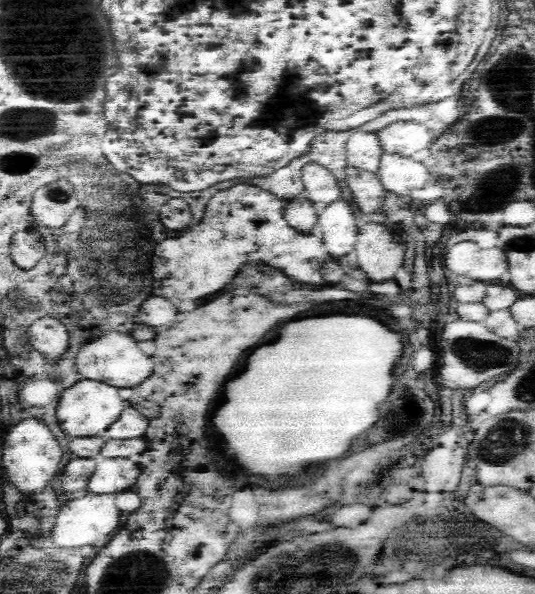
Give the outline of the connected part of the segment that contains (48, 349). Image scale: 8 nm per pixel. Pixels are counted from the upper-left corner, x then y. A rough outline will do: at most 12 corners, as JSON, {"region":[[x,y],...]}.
{"region":[[41,318],[29,326],[35,350],[59,360],[69,334],[57,318]]}

